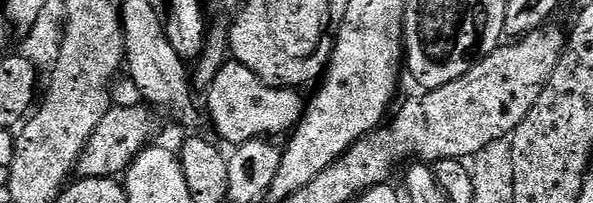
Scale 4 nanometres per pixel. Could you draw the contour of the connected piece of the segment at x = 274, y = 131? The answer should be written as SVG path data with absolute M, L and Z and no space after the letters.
M247 75L244 76L230 77L228 84L232 88L220 88L219 83L207 85L208 116L212 119L217 134L226 143L232 144L231 146L239 146L251 140L275 138L274 136L280 136L283 132L291 133L304 115L305 97L300 97L299 91L290 88L272 88L257 79L251 81L252 88L244 88L249 80Z

